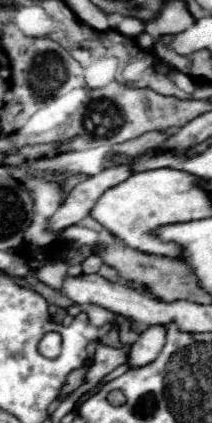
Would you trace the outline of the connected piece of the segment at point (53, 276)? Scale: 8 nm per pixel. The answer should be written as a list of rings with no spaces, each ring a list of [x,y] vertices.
[[[53,259],[49,263],[45,263],[39,273],[37,273],[39,281],[43,281],[45,285],[49,285],[51,289],[55,291],[61,291],[63,287],[63,281],[67,277],[67,263],[61,261],[61,259]]]

